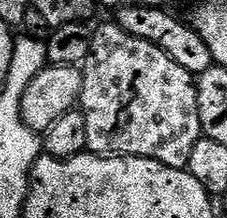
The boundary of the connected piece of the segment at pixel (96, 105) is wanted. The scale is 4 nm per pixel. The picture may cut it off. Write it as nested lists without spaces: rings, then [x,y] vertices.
[[[117,22],[103,24],[94,29],[91,37],[91,52],[81,65],[83,85],[78,107],[85,114],[85,131],[88,132],[87,152],[96,156],[136,156],[156,160],[170,168],[186,169],[193,146],[203,136],[203,127],[197,106],[196,77],[185,70],[161,46],[145,42],[124,32]]]

